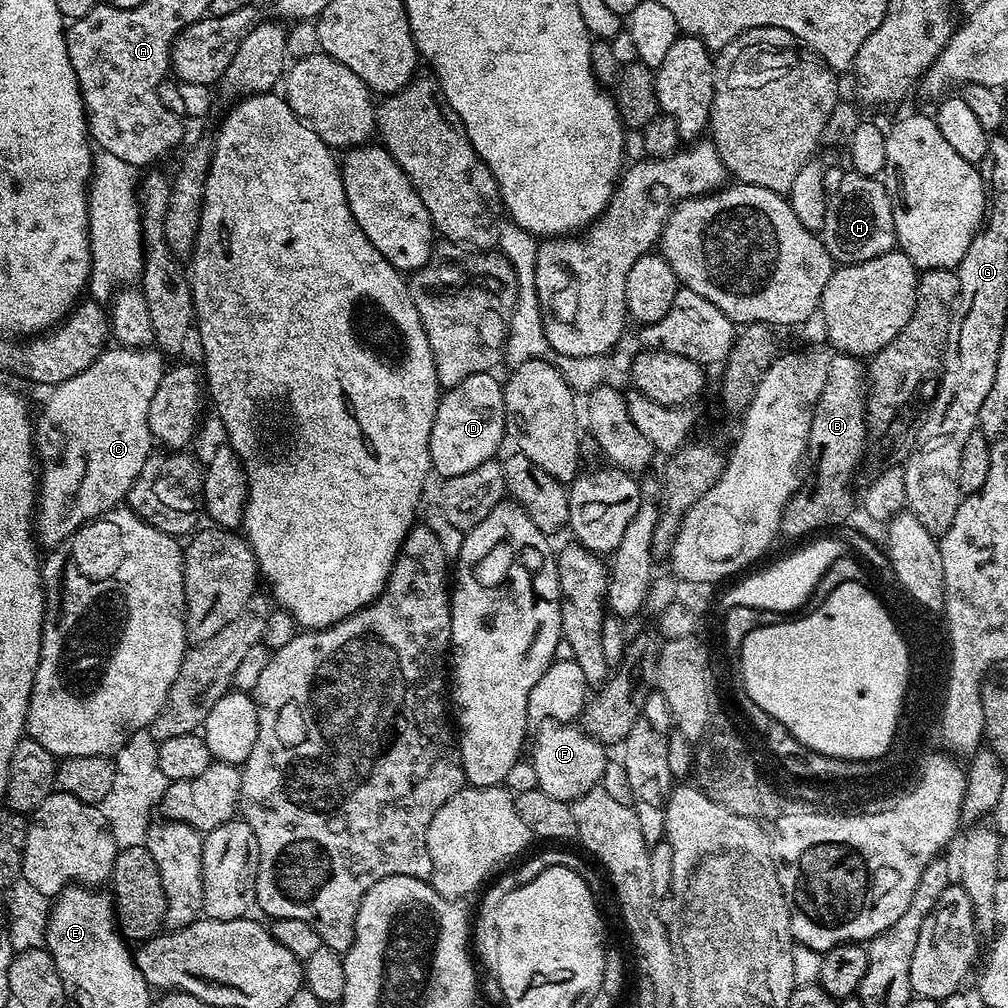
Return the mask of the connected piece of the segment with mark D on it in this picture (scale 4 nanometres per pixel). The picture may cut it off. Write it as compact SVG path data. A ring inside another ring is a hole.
M492 372L470 374L458 386L447 389L441 395L440 405L434 414L434 426L430 430L430 458L432 472L440 478L467 474L474 466L493 459L500 443L506 440L504 426L504 389Z

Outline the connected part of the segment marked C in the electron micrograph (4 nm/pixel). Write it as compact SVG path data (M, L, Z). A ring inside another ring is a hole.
M108 346L101 352L100 356L82 374L74 374L66 382L55 385L48 396L48 401L44 404L44 409L34 420L34 443L36 445L36 454L38 457L38 499L36 502L36 515L34 517L34 535L41 545L45 544L45 549L51 550L64 541L67 536L74 534L89 520L94 520L105 512L111 512L127 497L130 486L138 478L138 474L144 468L144 463L148 461L149 456L154 452L154 441L148 415L150 414L150 398L154 398L154 390L158 390L158 382L162 382L166 371L166 360L155 347L125 348L121 346Z

